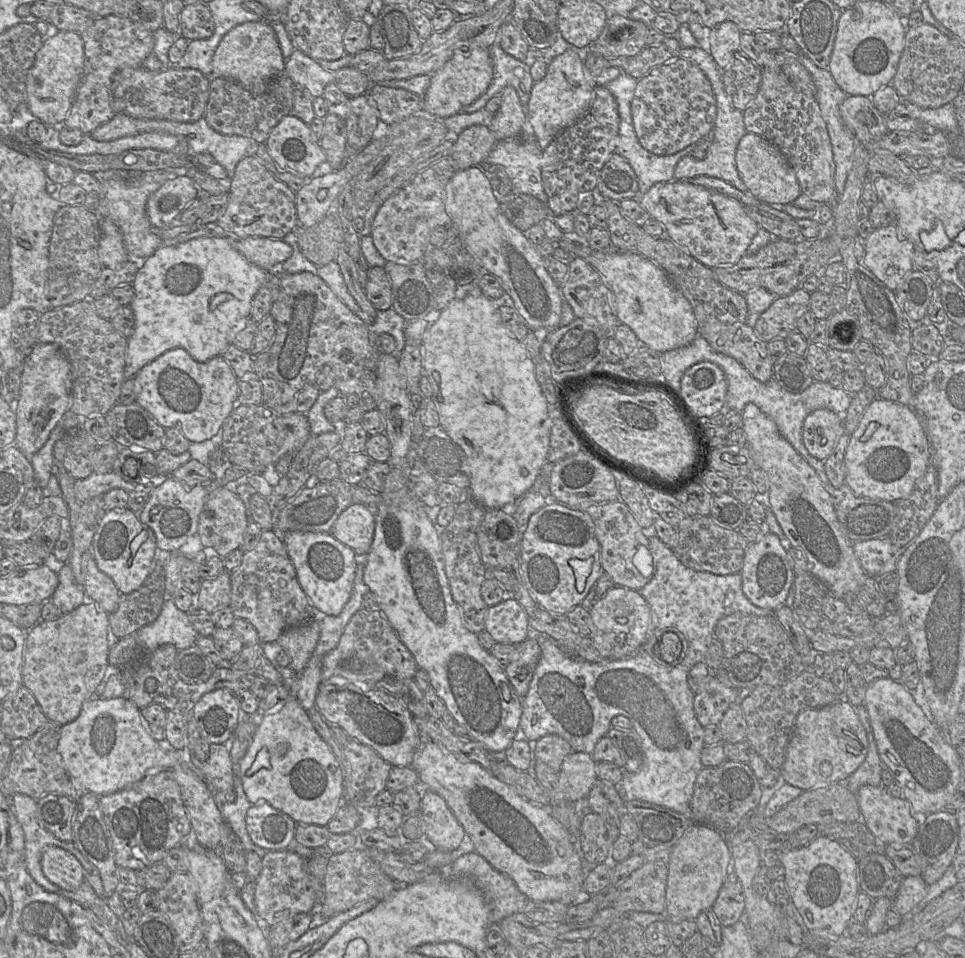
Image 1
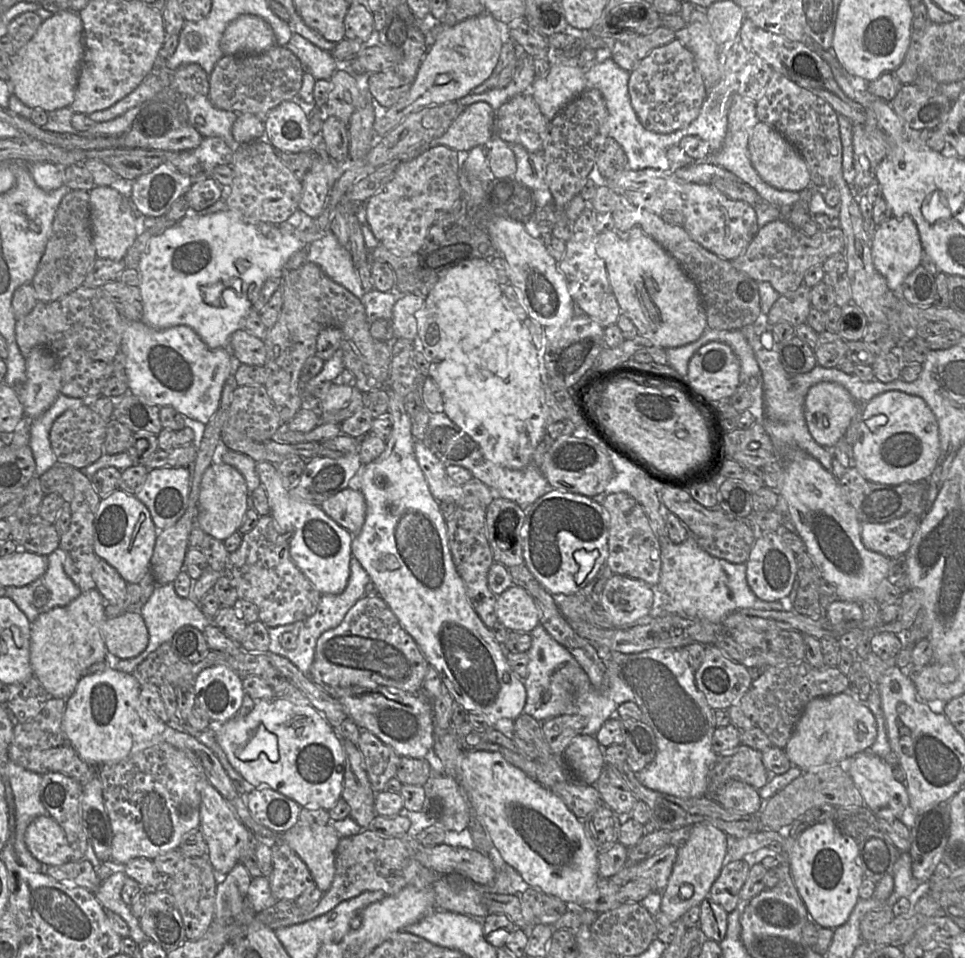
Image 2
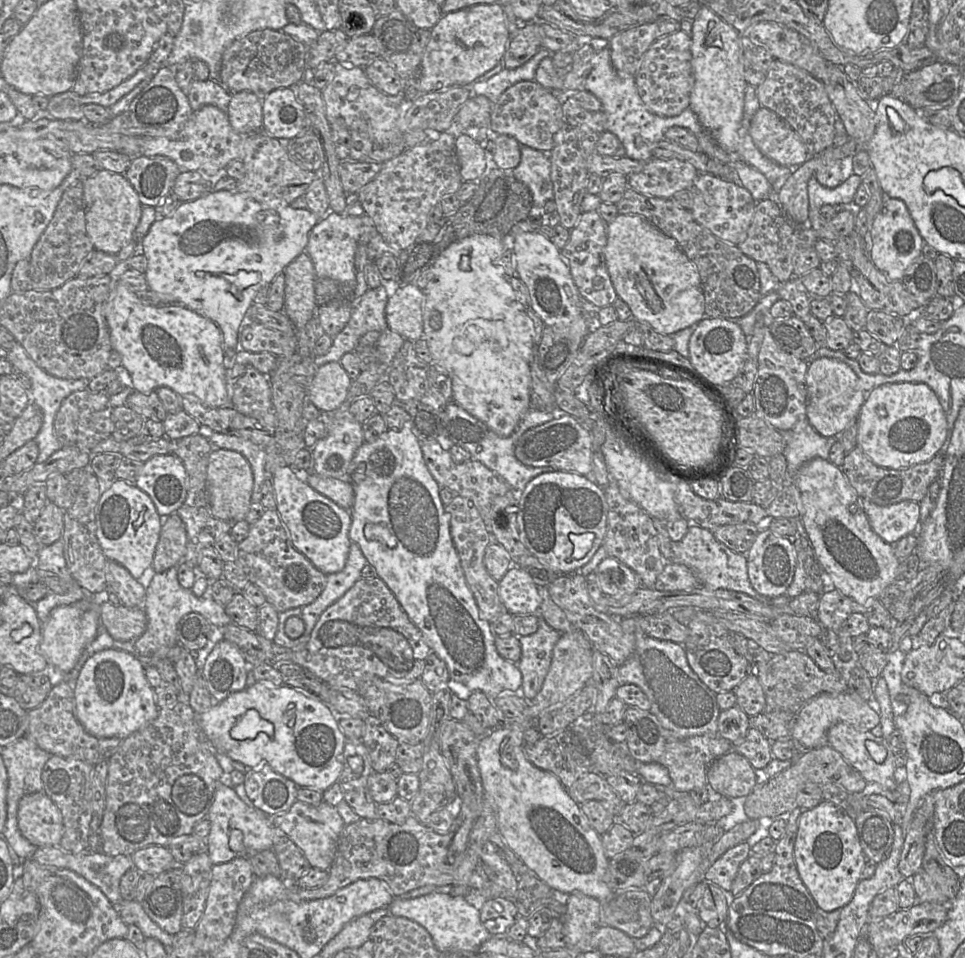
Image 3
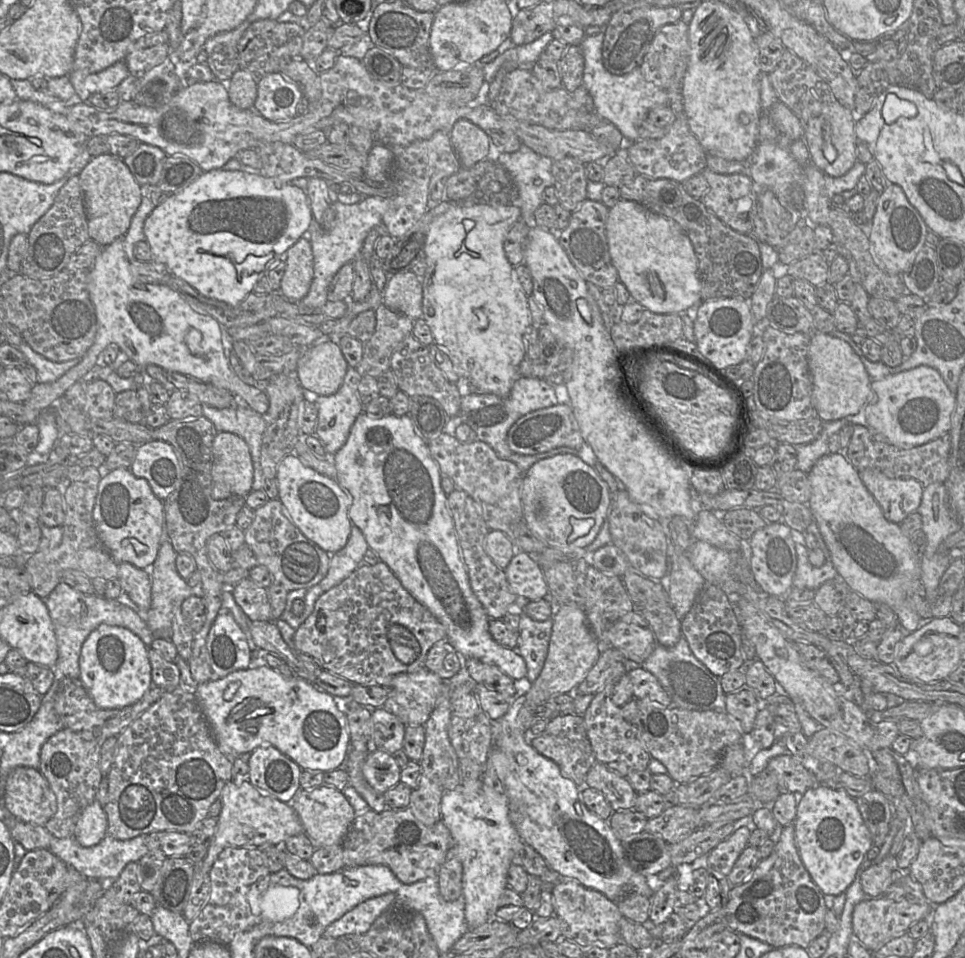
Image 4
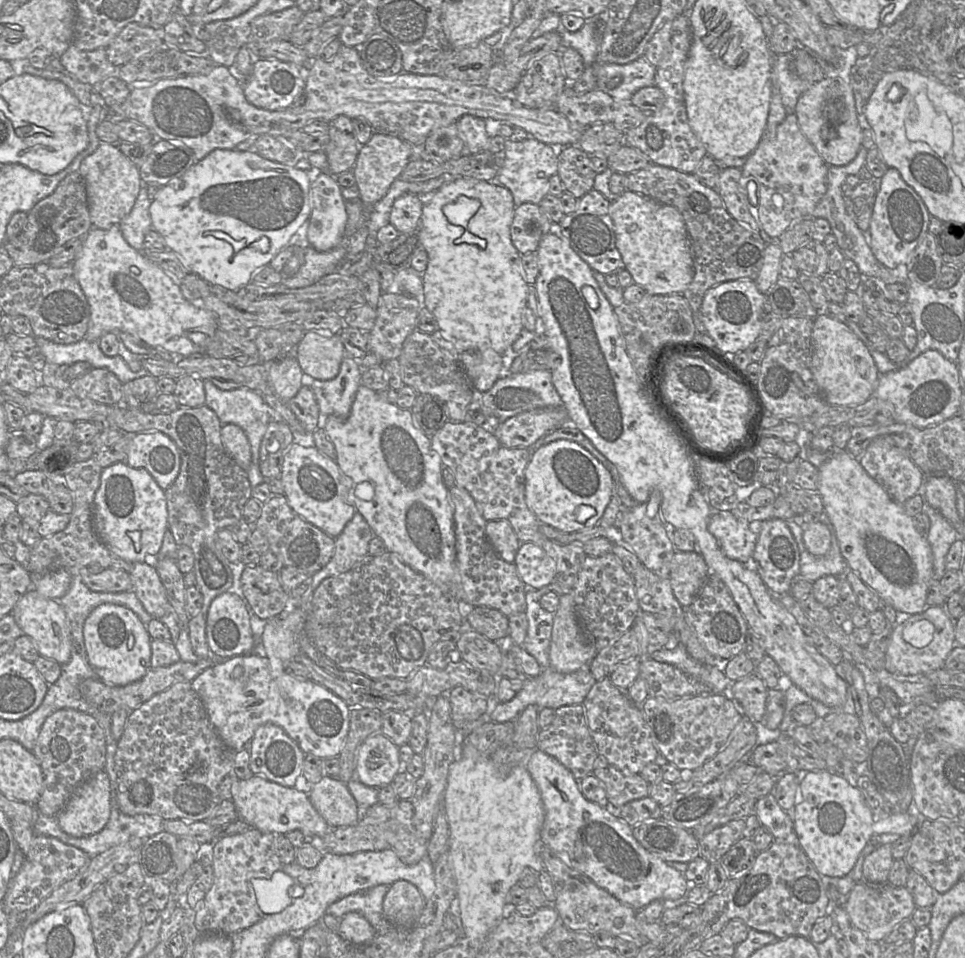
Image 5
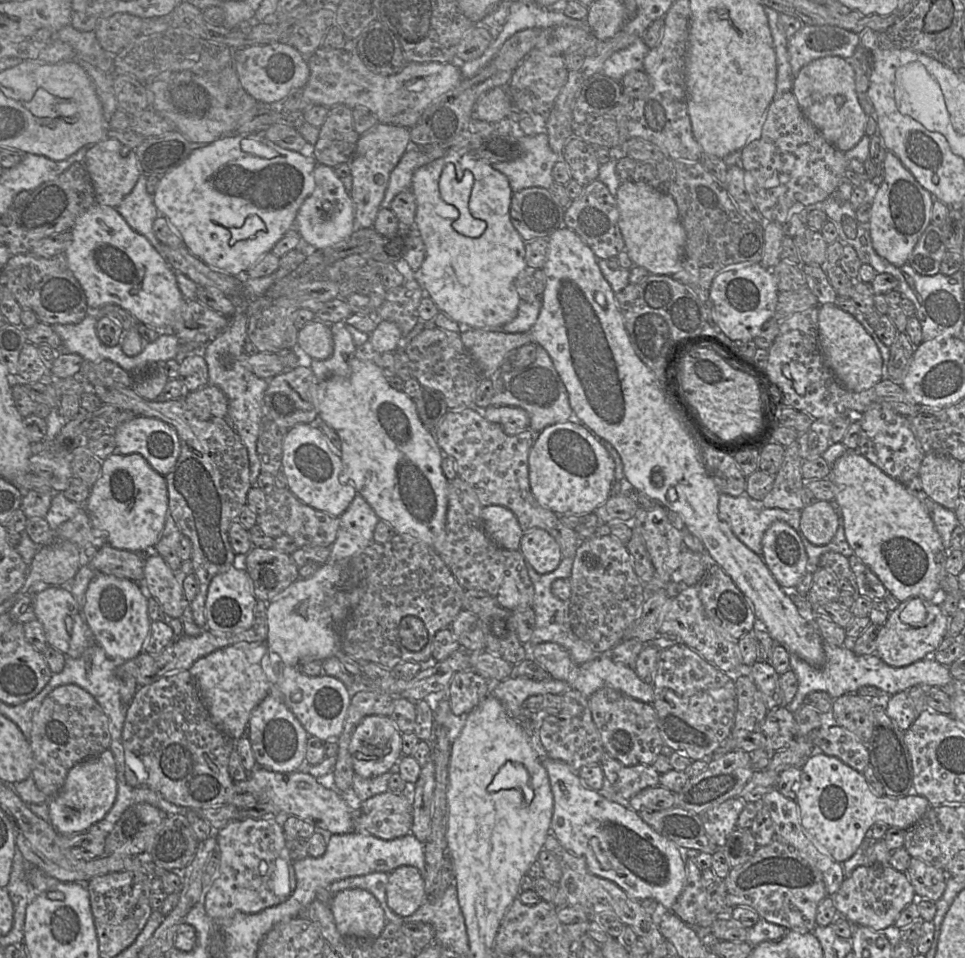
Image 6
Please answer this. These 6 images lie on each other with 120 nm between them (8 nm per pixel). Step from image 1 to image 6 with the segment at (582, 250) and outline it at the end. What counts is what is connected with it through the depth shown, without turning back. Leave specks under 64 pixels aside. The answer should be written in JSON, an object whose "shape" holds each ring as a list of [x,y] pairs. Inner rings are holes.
{"shape":[[[631,179],[621,182],[615,198],[618,225],[633,265],[645,268],[650,274],[672,276],[678,272],[685,258],[686,232],[675,200],[661,190]]]}

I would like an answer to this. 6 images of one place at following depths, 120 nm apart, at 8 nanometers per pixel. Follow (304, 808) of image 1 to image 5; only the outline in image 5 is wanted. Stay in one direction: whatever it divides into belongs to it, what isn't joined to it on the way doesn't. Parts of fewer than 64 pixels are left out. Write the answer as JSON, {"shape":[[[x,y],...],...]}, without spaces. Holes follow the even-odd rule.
{"shape":[[[248,653],[219,661],[205,669],[192,681],[192,688],[199,696],[210,723],[223,743],[234,752],[251,741],[256,729],[267,723],[281,727],[304,752],[318,758],[339,757],[350,725],[350,707],[337,695],[312,680],[297,680],[285,672],[272,678],[267,657]]]}

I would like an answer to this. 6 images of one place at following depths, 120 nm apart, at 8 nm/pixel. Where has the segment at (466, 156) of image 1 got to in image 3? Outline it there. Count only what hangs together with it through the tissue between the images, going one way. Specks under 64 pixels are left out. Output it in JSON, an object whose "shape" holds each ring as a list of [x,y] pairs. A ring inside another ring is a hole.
{"shape":[[[471,96],[460,108],[445,132],[456,139],[470,127],[490,127],[492,105],[485,96]]]}

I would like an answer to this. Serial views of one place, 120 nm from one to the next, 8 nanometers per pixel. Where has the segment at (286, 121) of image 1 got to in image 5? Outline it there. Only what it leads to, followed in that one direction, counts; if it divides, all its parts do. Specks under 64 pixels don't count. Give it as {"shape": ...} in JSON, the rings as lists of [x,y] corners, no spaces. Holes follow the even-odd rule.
{"shape":[[[255,59],[252,72],[242,84],[244,95],[255,107],[279,111],[292,106],[304,92],[306,68],[278,60]]]}

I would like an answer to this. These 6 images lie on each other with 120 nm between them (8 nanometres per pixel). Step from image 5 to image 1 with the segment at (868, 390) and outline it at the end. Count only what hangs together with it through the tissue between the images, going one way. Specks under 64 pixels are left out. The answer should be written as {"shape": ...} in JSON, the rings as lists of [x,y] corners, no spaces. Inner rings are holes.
{"shape":[[[828,409],[811,412],[804,420],[802,440],[810,455],[825,461],[840,438],[845,433],[845,415],[839,415]]]}

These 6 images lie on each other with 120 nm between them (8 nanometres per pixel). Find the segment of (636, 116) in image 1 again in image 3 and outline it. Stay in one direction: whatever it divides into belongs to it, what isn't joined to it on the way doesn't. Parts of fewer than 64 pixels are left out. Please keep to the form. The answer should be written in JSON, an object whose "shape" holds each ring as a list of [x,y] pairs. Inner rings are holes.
{"shape":[[[682,28],[655,41],[647,50],[635,74],[638,94],[646,108],[660,117],[675,117],[690,106],[695,83],[691,38]]]}

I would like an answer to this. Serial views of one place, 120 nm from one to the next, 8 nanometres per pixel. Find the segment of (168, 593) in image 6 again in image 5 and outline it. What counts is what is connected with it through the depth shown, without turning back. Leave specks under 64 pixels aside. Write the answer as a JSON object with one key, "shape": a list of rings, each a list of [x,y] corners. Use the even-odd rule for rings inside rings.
{"shape":[[[146,562],[131,563],[132,591],[136,594],[144,609],[160,619],[170,609],[166,589],[155,567]]]}

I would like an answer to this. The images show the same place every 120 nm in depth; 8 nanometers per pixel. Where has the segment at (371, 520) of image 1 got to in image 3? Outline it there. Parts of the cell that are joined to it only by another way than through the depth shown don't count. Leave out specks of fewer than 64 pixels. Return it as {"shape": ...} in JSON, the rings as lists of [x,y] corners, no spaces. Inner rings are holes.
{"shape":[[[300,472],[300,475],[318,493],[351,513],[354,504],[354,490],[350,482],[308,472]]]}

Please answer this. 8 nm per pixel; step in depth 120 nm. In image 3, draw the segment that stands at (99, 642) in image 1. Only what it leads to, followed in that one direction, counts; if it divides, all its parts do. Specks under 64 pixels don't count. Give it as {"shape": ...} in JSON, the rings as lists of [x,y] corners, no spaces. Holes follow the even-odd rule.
{"shape":[[[89,595],[75,603],[55,607],[48,618],[42,622],[39,645],[39,652],[46,659],[52,672],[56,672],[58,675],[69,673],[86,647],[96,638],[100,625],[102,625],[100,605]]]}

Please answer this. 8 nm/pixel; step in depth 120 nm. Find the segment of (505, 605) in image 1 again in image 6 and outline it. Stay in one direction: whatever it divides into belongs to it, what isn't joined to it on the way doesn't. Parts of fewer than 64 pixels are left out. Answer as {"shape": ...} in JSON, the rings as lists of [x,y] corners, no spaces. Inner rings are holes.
{"shape":[[[533,528],[524,533],[519,550],[527,565],[539,574],[554,571],[563,558],[557,541],[541,528]]]}

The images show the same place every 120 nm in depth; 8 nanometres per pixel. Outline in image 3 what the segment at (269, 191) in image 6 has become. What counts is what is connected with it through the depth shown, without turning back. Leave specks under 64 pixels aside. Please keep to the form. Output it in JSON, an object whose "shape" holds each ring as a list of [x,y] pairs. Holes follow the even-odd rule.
{"shape":[[[212,191],[194,201],[182,202],[169,216],[155,220],[142,239],[142,253],[148,261],[145,277],[150,290],[166,295],[167,303],[177,303],[215,322],[224,342],[224,366],[227,390],[232,400],[234,379],[232,367],[238,349],[240,330],[254,304],[257,292],[306,249],[309,235],[319,219],[308,208],[281,205],[282,201],[259,202],[250,194],[238,191]]]}

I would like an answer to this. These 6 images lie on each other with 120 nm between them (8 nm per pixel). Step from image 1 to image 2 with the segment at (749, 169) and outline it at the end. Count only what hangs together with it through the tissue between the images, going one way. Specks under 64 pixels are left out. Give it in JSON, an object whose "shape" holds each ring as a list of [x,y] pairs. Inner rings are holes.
{"shape":[[[758,122],[748,137],[748,152],[752,166],[764,182],[787,191],[803,191],[810,186],[810,175],[806,163],[798,150],[771,125]]]}

